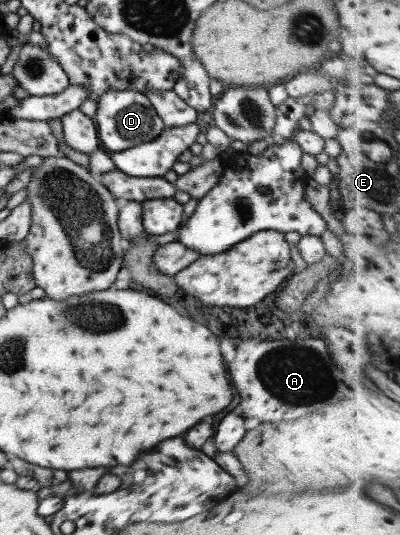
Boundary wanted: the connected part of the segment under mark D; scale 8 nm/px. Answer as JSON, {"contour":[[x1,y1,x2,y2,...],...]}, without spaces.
{"contour":[[106,91,98,97,96,115,92,117,100,148,111,152,124,151,129,147,152,142,162,133,164,125,152,107,149,99,136,91]]}

